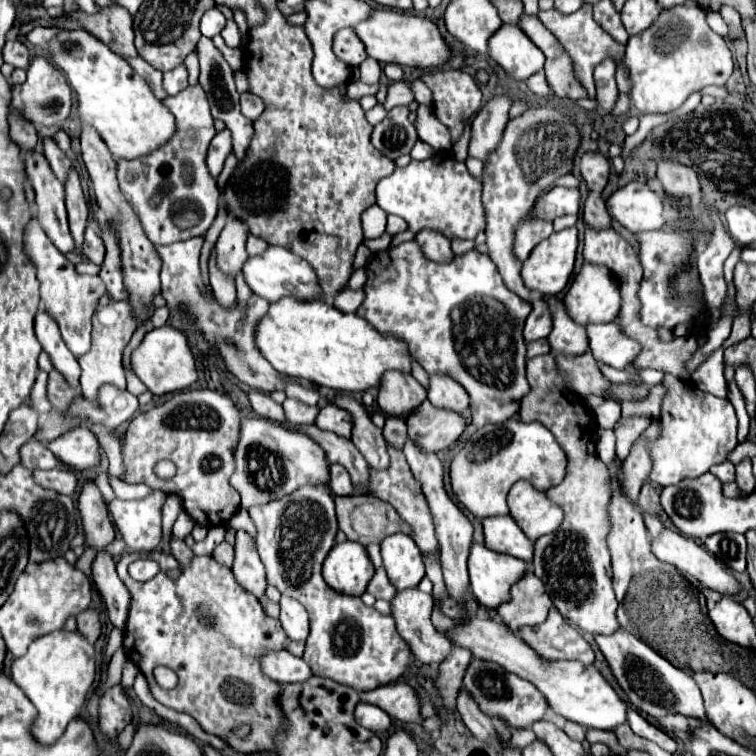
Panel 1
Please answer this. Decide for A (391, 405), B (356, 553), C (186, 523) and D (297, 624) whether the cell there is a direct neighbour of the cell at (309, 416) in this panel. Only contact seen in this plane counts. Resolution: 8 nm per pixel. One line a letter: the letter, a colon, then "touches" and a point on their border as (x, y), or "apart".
A: apart
B: apart
C: apart
D: apart

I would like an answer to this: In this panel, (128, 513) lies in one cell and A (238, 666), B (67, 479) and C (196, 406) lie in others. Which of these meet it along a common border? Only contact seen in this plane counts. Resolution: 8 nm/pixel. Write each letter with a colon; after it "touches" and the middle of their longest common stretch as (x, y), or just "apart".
A: touches (142, 551)
B: apart
C: touches (160, 490)

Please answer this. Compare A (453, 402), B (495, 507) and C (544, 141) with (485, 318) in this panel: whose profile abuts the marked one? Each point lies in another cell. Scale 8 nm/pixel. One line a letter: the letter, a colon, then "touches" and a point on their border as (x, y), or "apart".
A: touches (457, 383)
B: touches (492, 422)
C: touches (504, 283)

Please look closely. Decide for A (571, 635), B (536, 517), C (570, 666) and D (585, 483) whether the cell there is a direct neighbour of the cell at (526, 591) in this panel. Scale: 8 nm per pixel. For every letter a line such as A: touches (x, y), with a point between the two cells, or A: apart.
A: touches (538, 625)
B: apart
C: touches (505, 624)
D: touches (542, 585)

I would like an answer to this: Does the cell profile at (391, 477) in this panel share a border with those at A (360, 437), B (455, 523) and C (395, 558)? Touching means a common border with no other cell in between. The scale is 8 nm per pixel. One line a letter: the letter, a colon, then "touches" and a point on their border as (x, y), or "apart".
A: touches (389, 461)
B: touches (424, 498)
C: touches (417, 545)

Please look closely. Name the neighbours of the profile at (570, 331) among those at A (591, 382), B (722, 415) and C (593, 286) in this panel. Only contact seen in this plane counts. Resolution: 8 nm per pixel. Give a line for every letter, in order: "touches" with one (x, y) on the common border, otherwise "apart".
A: touches (572, 356)
B: apart
C: touches (569, 315)

